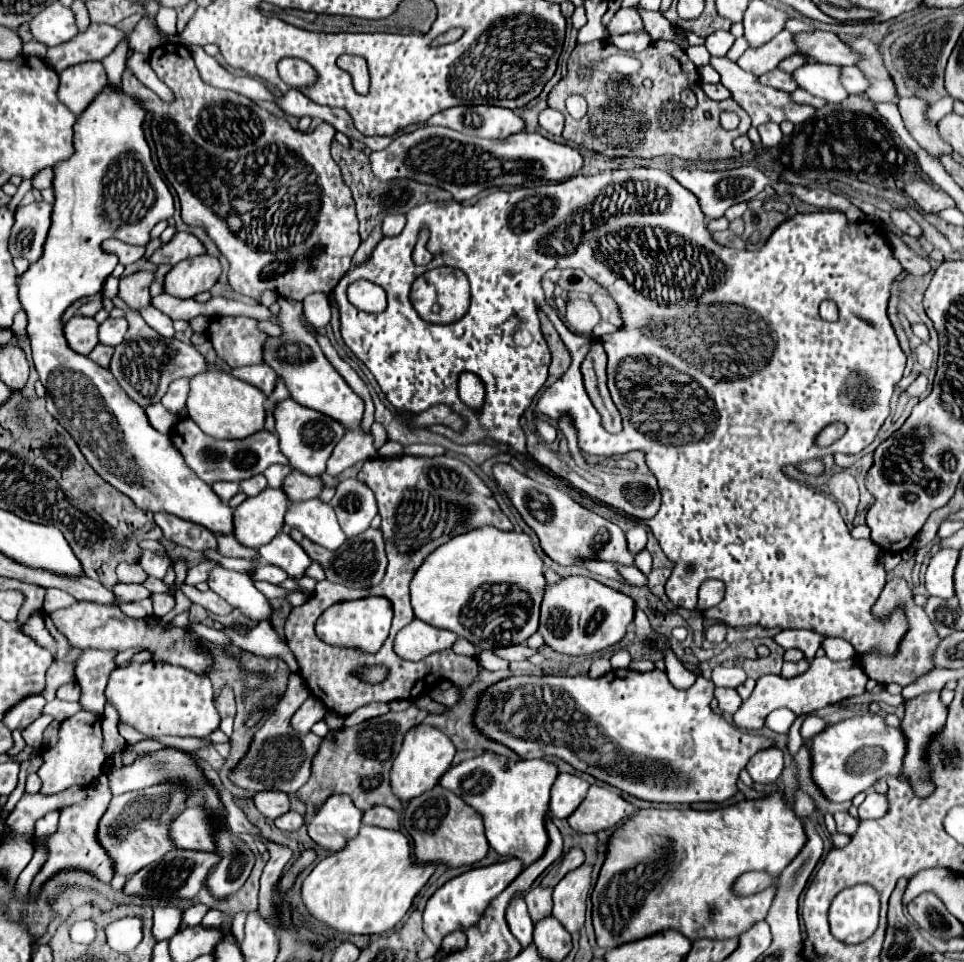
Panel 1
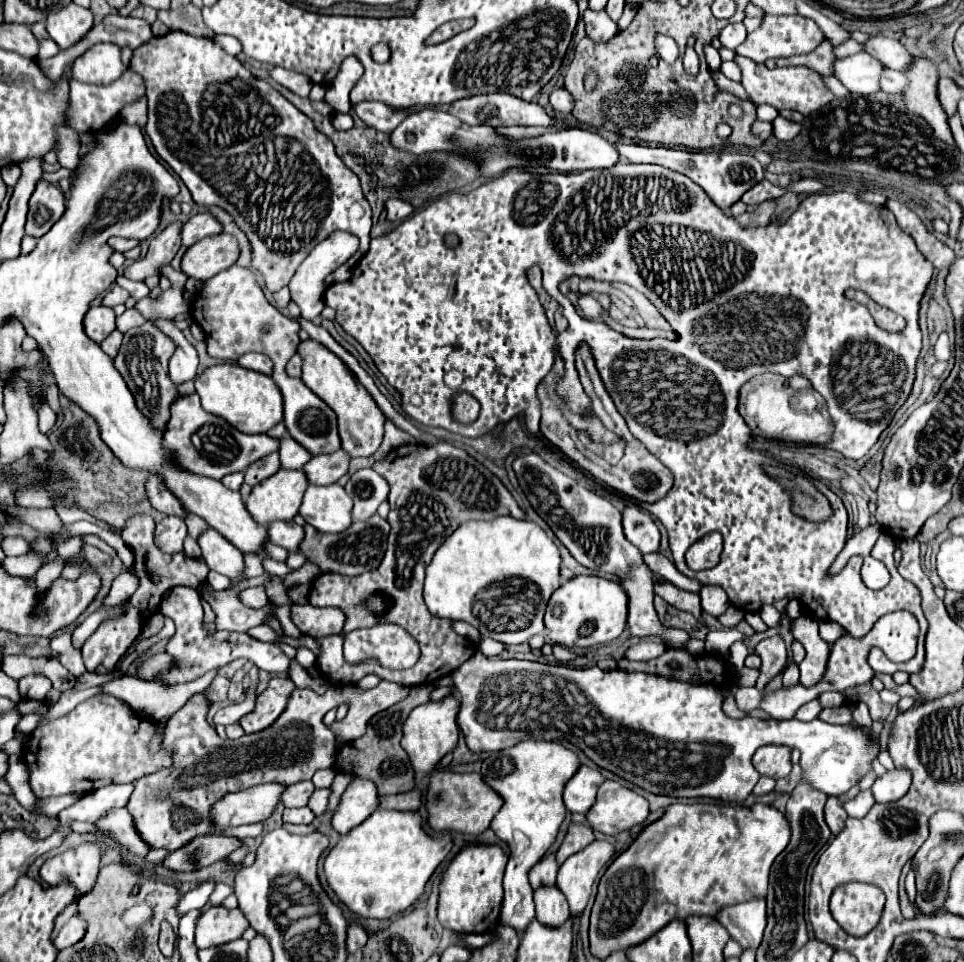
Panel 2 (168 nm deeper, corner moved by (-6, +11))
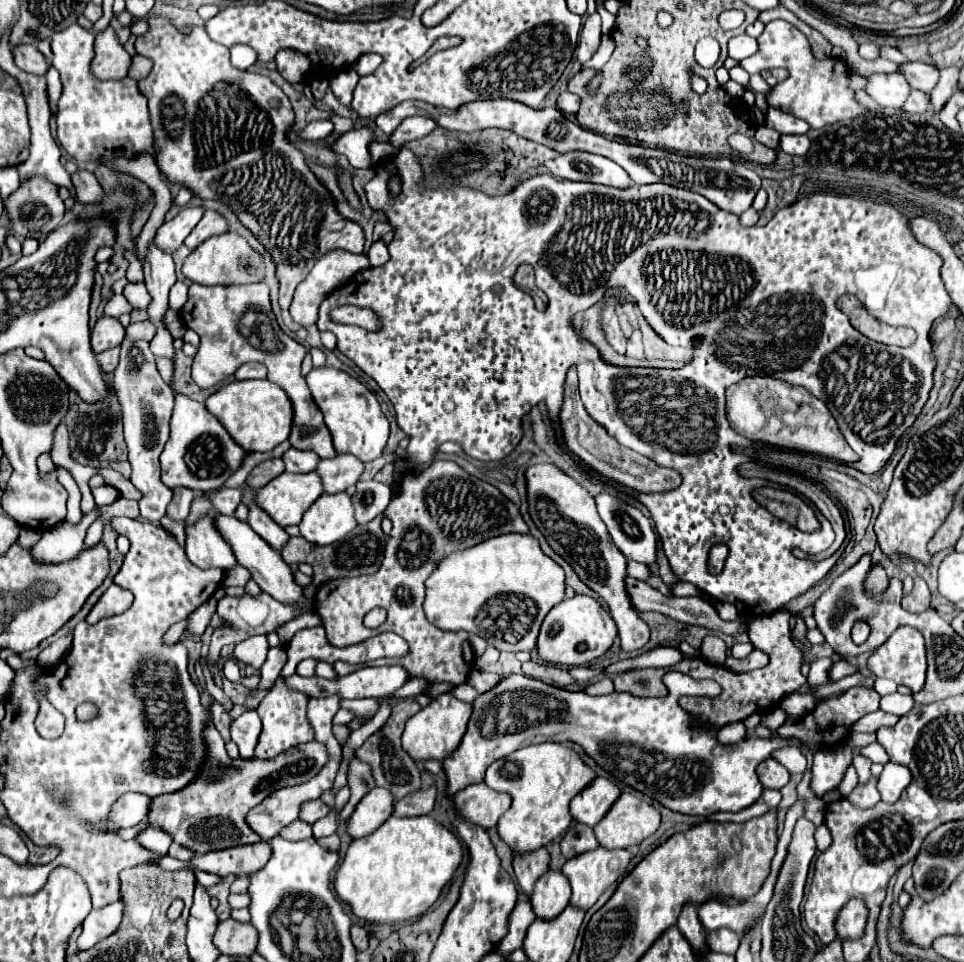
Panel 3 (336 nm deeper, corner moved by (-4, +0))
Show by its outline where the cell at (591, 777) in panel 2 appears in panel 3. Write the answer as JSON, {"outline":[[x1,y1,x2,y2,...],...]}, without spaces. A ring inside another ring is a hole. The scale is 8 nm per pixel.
{"outline":[[597,777,589,783,589,787,575,795,575,799,571,801,571,815,579,823,595,827,611,809,611,805,621,797,621,793,623,791,613,781]]}

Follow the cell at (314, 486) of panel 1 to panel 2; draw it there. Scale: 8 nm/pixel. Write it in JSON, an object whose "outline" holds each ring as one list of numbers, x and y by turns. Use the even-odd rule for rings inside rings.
{"outline":[[337,450,333,454,313,456,303,466,303,472,307,474,309,484,333,484,343,474,347,474,347,468,349,468,349,456,345,456,343,450]]}

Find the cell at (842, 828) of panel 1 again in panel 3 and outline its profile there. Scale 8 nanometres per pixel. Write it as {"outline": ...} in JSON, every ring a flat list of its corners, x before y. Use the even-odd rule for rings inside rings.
{"outline":[[871,777,865,785,857,785,847,799,851,799,851,803,855,803,861,809,867,809,867,807,873,807,875,803,879,803,881,797,877,791,877,777]]}

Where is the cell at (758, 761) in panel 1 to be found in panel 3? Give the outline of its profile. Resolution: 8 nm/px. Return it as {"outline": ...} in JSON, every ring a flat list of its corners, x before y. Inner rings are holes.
{"outline":[[771,757,765,759,763,763,759,763,757,775,765,789,781,789,789,783,789,771]]}

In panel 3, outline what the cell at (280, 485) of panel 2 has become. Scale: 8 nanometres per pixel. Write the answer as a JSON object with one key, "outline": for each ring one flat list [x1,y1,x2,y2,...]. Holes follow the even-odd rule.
{"outline":[[311,471,303,475,281,473,257,491,257,503,281,527,299,525,303,513,321,497,321,477]]}

